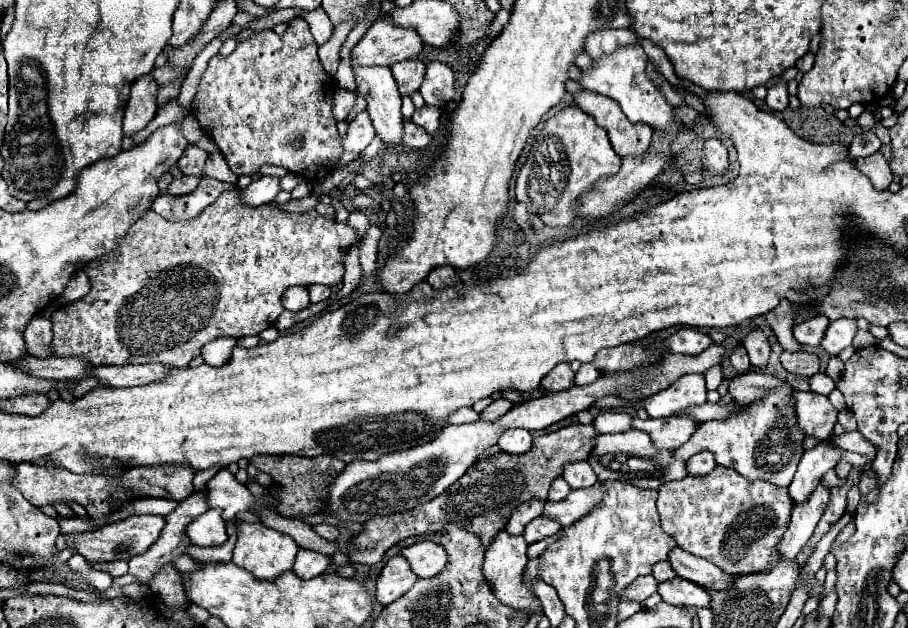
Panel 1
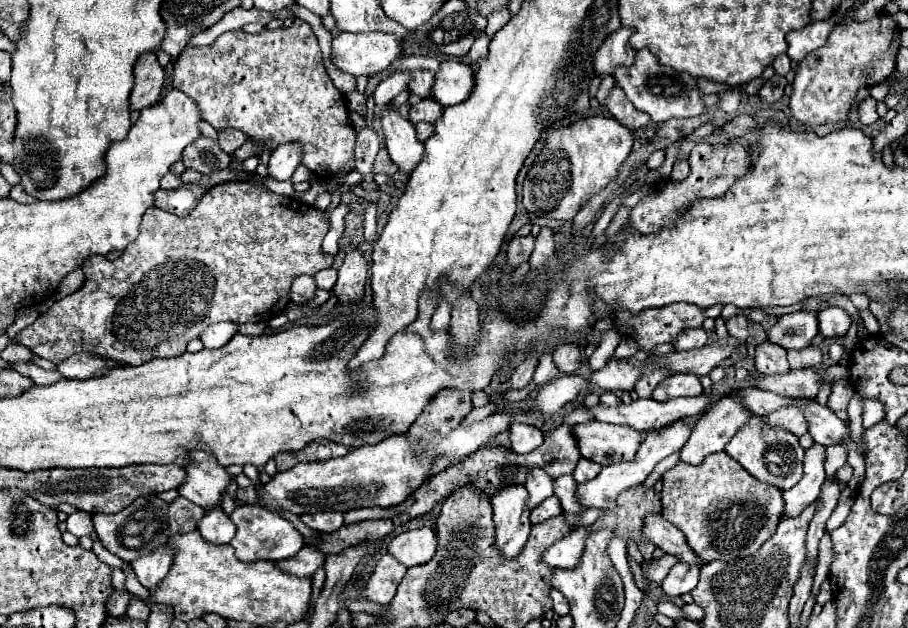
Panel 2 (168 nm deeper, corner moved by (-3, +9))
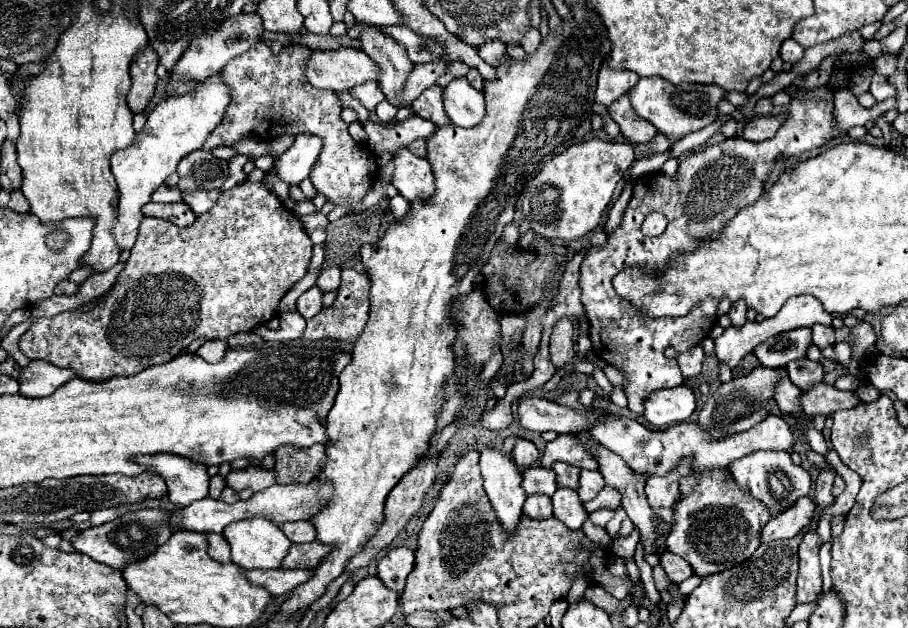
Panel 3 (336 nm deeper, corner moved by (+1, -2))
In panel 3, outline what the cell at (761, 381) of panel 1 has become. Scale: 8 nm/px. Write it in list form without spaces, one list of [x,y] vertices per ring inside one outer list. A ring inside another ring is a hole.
[[[816,383],[816,387],[810,387],[808,391],[802,391],[800,405],[804,407],[804,413],[808,417],[814,415],[832,415],[840,409],[852,409],[860,403],[856,393],[838,391],[832,385]]]

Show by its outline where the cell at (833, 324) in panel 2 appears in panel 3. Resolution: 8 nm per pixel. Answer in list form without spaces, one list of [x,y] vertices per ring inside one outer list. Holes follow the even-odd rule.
[[[814,325],[812,327],[812,341],[820,349],[832,347],[836,343],[836,339],[834,339],[834,327],[830,327],[830,325]]]

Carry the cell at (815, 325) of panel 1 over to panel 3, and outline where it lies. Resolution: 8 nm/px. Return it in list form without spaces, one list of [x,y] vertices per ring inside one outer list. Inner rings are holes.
[[[800,327],[766,339],[754,349],[754,355],[760,359],[764,367],[776,369],[786,367],[794,359],[804,359],[810,345],[812,345],[810,329]]]

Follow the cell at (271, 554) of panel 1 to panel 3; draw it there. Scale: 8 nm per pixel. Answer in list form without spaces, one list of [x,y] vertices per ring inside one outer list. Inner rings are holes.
[[[252,517],[244,521],[234,521],[230,523],[224,533],[226,541],[232,547],[232,561],[240,565],[242,569],[280,569],[282,561],[290,549],[288,537],[268,519],[264,517]]]

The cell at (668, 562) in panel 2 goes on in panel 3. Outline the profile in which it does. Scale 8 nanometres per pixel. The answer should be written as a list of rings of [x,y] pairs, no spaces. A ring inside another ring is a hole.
[[[664,551],[660,555],[660,565],[664,567],[664,571],[670,577],[670,581],[676,583],[676,585],[692,575],[692,567],[682,557],[678,557],[678,555],[670,553],[670,551]]]

